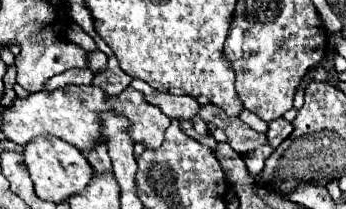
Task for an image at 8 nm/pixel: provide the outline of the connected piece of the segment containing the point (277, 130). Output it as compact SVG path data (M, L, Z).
M283 118L269 122L269 130L267 130L269 144L271 144L273 148L277 148L291 132L293 132L293 124L287 122L287 120L283 120Z

